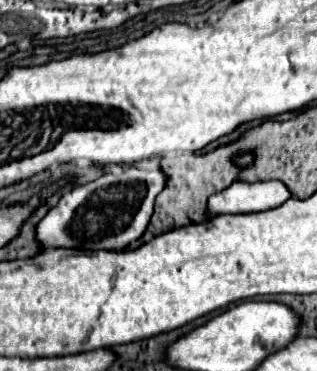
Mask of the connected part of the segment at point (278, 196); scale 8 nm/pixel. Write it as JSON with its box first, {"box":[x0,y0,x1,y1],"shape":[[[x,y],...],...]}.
{"box":[206,180,290,218],"shape":[[[234,180],[228,188],[210,196],[206,216],[214,218],[218,214],[260,212],[284,204],[290,196],[290,190],[279,180],[255,183]]]}

